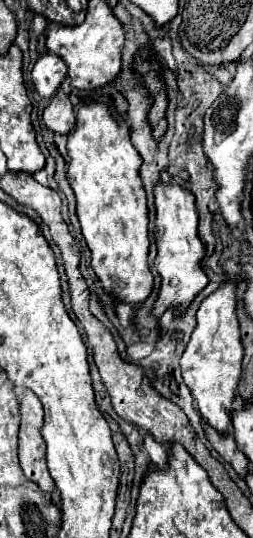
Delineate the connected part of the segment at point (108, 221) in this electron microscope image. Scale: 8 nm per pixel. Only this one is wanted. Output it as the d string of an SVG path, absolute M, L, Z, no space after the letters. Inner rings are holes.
M57 90L49 100L49 106L43 110L43 122L47 128L59 134L69 134L67 152L69 152L69 170L67 180L77 198L77 216L83 228L83 236L91 250L91 268L105 286L109 294L113 294L119 302L127 304L141 304L153 288L153 276L147 266L149 254L149 210L147 210L147 196L143 182L139 178L139 168L143 164L141 154L129 140L129 126L103 102L91 102L77 112L77 126L75 126L75 112L73 104L63 90Z

